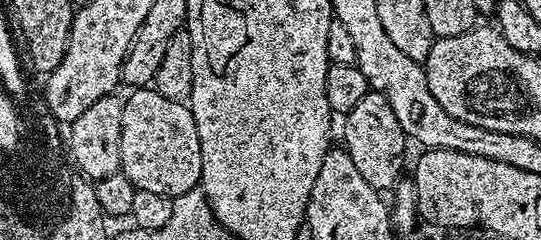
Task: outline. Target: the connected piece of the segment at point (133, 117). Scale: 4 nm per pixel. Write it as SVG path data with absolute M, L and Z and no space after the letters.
M140 87L124 101L122 111L122 172L136 189L154 191L173 199L191 193L200 185L202 151L196 120L188 105L179 105L156 93L155 88Z

